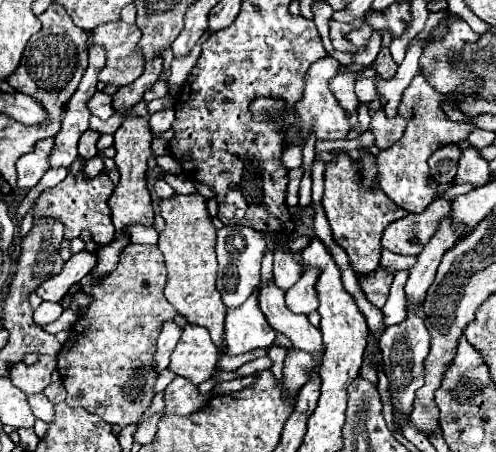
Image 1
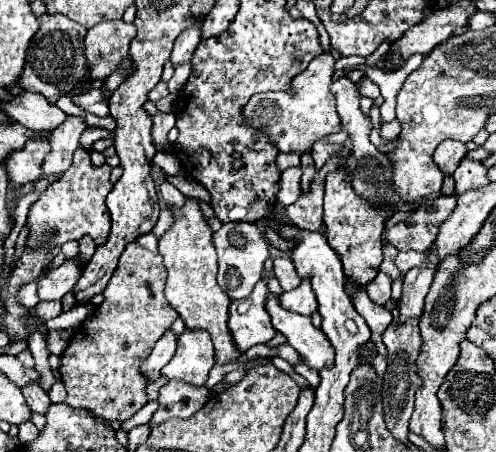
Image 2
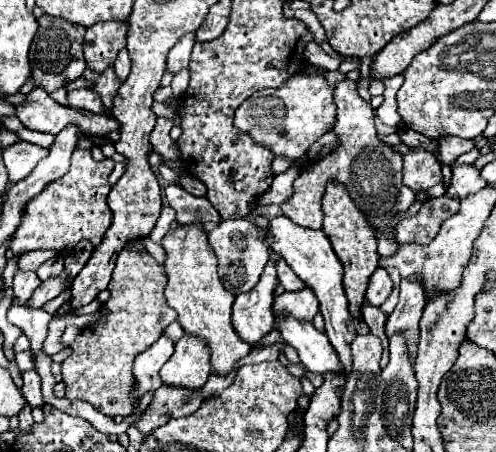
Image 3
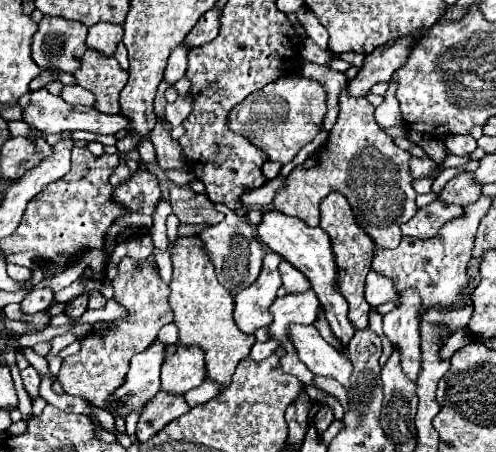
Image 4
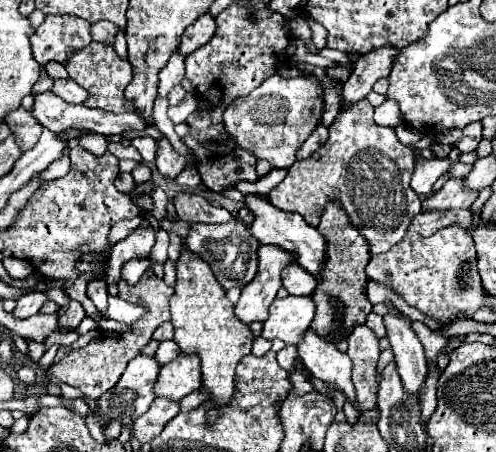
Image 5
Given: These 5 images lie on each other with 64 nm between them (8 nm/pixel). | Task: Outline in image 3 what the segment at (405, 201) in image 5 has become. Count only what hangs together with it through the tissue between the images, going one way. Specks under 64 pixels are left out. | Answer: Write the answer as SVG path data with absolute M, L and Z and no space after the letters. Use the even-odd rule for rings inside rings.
M348 78L340 82L334 88L334 102L338 106L338 114L332 132L338 136L338 144L330 154L318 160L310 160L300 170L300 176L294 180L294 194L280 204L282 214L300 226L320 228L320 200L324 196L326 184L334 180L346 186L352 202L364 212L376 236L386 236L388 242L396 242L396 236L392 236L392 220L398 218L398 214L408 212L416 200L416 194L402 182L404 156L378 138L374 128L374 108L370 102L358 96L356 82Z

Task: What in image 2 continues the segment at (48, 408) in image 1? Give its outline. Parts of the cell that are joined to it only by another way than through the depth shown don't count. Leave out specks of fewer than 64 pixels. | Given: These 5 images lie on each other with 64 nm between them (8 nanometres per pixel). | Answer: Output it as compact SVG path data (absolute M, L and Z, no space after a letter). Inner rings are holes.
M34 380L34 382L28 382L28 386L22 388L22 394L24 394L24 398L26 398L26 402L28 402L28 406L30 406L32 412L44 414L44 412L48 410L50 398L48 398L48 394L40 388L40 384L38 384L36 380Z

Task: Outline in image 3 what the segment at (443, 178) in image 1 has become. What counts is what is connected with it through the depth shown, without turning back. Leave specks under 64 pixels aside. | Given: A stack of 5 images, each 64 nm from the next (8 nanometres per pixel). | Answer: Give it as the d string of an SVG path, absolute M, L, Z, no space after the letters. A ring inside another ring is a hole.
M446 136L444 140L440 140L438 160L442 164L452 164L460 154L470 152L472 148L474 148L474 140L464 140L458 136Z

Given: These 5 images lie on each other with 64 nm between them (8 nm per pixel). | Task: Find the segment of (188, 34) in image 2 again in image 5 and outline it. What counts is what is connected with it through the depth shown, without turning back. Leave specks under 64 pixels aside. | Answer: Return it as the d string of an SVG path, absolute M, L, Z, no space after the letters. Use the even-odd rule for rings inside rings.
M174 52L168 60L168 64L160 70L160 84L158 84L158 96L166 98L168 92L180 84L184 78L184 56Z

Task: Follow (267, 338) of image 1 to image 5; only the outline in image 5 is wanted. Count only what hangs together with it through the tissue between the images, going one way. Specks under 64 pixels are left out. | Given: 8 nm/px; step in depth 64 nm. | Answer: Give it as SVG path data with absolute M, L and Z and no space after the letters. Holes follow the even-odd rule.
M268 244L258 248L256 280L242 288L242 296L234 310L244 324L254 320L264 322L268 318L268 308L276 300L276 292L282 288L280 272L294 262L296 258L292 252L284 252L282 248L272 248Z

